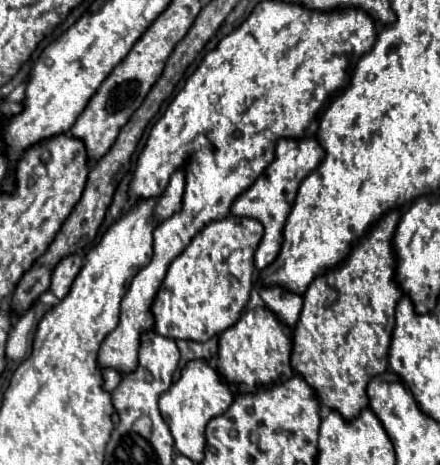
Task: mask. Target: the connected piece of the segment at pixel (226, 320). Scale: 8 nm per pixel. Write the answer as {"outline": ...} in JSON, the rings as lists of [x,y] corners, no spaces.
{"outline":[[[225,217],[211,221],[189,247],[169,265],[169,271],[153,299],[151,315],[157,333],[173,339],[207,341],[233,327],[251,299],[253,253],[265,229],[251,217]]]}

